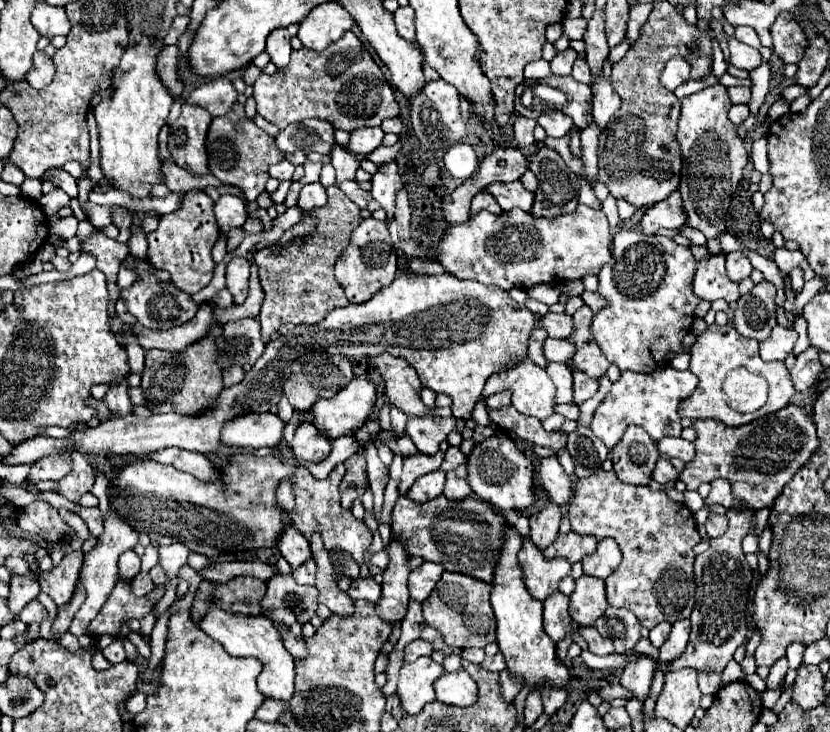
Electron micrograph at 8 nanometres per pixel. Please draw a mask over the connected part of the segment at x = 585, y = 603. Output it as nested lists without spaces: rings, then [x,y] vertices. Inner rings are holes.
[[[581,575],[575,581],[575,591],[569,595],[569,599],[571,599],[571,605],[569,605],[571,617],[579,625],[589,627],[595,623],[597,617],[603,615],[603,611],[607,607],[605,583],[597,577]]]

